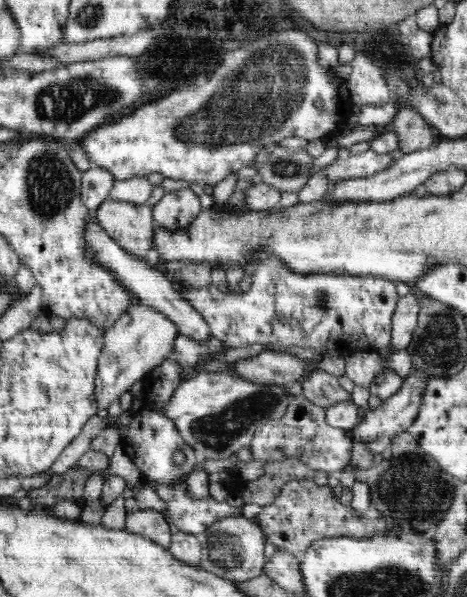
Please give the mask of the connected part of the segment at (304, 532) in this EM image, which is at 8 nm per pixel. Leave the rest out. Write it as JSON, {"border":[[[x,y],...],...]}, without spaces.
{"border":[[[290,481],[283,484],[275,494],[270,505],[262,506],[256,517],[257,524],[265,533],[265,541],[274,544],[277,549],[286,550],[294,556],[304,555],[312,541],[328,537],[353,537],[363,539],[374,537],[378,533],[389,531],[385,518],[373,508],[365,516],[352,514],[350,506],[343,505],[332,496],[332,488],[306,489],[306,481]]]}

